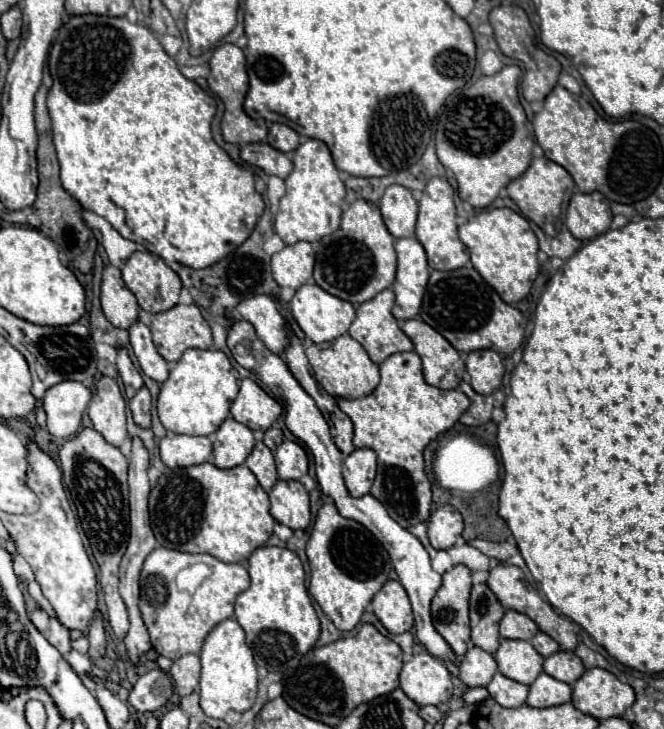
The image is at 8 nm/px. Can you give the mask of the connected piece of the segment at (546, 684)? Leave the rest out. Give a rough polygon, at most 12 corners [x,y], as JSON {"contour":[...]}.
{"contour":[[542,673],[528,693],[530,707],[554,707],[572,699],[572,689]]}

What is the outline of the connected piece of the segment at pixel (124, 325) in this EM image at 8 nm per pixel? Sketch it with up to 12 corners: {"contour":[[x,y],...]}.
{"contour":[[118,267],[102,273],[102,311],[120,329],[140,319]]}

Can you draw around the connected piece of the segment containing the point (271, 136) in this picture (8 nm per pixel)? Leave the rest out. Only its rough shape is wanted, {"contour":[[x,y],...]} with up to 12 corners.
{"contour":[[272,123],[266,139],[272,147],[288,153],[300,143],[294,129]]}

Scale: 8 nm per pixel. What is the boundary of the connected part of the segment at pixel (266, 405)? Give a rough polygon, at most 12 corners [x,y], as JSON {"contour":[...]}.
{"contour":[[242,379],[232,417],[266,431],[282,407],[252,379]]}

